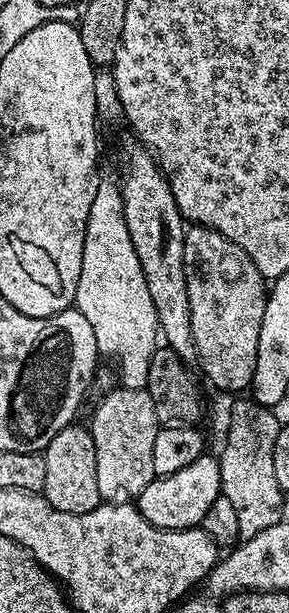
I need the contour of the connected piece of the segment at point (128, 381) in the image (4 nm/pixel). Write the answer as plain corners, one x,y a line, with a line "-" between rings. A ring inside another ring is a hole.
107,179
100,180
97,195
93,195
93,207
89,207
74,308
89,319
100,354
115,360
119,368
118,384
125,389
146,389
149,359
161,337
157,311
153,307
153,299
149,299
141,259
137,259
137,251
130,238
120,186

